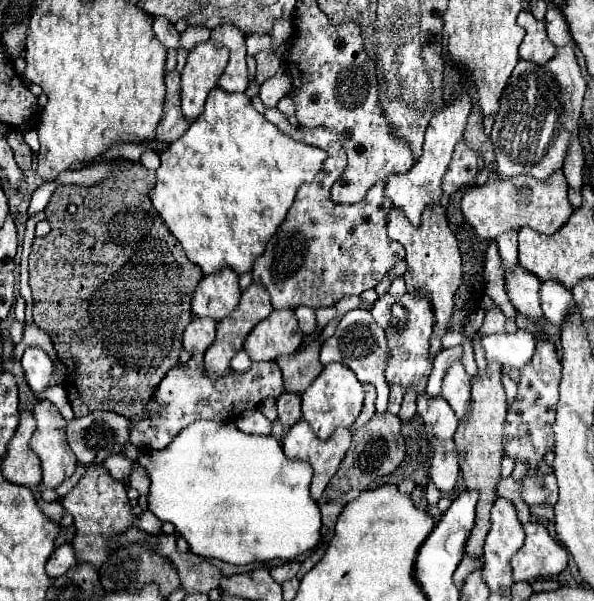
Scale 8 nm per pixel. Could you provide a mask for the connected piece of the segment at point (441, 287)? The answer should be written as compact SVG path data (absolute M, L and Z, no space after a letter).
M433 206L427 208L421 216L421 226L415 228L409 224L409 220L405 220L405 214L397 208L393 208L389 212L389 238L397 240L403 244L405 248L405 262L407 262L407 272L405 272L405 282L407 282L407 290L413 294L421 294L425 296L431 306L433 306L433 314L435 314L435 326L433 326L433 336L431 336L431 358L435 358L443 346L441 346L441 338L443 334L449 330L451 324L451 314L453 314L453 298L455 292L461 286L461 254L459 254L459 244L457 238L453 236L447 218L445 218L445 210L441 206Z

